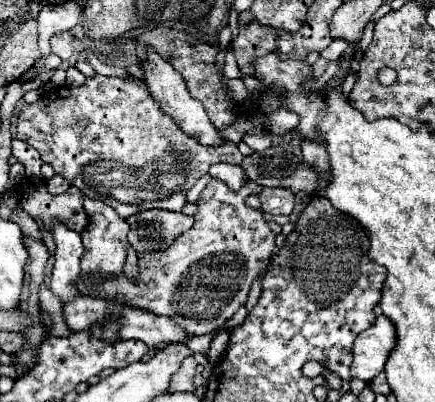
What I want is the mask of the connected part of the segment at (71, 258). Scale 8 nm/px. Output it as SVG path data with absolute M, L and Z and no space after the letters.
M56 222L52 228L52 238L56 242L56 262L52 270L50 290L60 296L60 300L72 300L78 294L76 280L80 276L80 258L84 252L84 246L80 244L80 234L66 228L62 222Z

